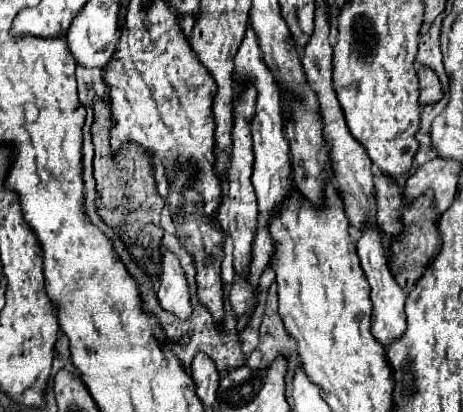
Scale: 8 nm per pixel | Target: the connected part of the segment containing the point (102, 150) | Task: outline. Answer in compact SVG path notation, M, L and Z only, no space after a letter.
M106 100L94 102L94 124L90 132L92 132L92 144L94 144L94 180L96 180L96 192L98 192L96 212L108 226L112 226L118 232L132 260L142 270L146 270L148 276L158 278L160 262L162 262L162 236L164 236L164 230L160 226L160 212L164 208L164 198L156 190L154 174L150 174L150 158L146 158L142 150L134 150L134 146L126 146L126 150L118 154L118 162L114 162L114 156L110 154L110 106Z

